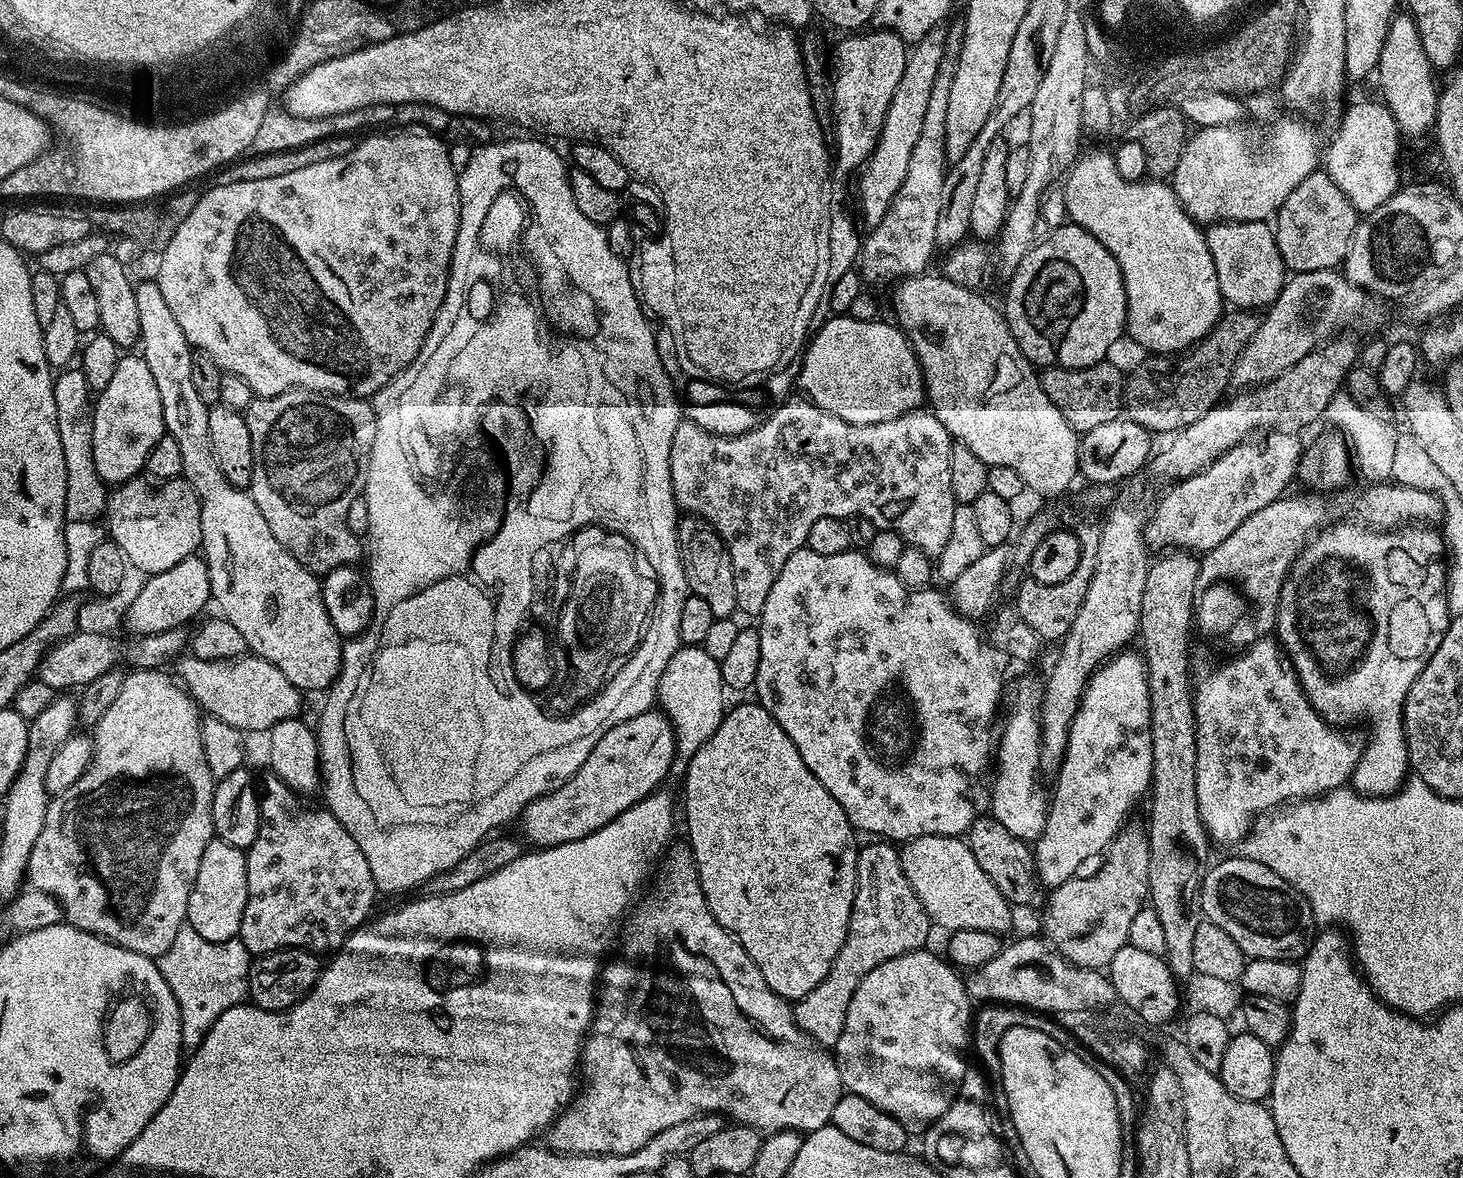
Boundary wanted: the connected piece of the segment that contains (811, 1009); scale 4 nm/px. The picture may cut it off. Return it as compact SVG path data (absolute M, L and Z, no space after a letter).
M888 842L872 843L876 844L861 847L856 853L856 893L842 950L838 950L838 958L834 958L826 978L822 978L810 994L795 1001L792 1010L801 1030L821 1046L835 1046L838 1042L858 982L862 982L874 966L882 966L882 962L890 962L890 958L921 951L927 945L924 943L928 935L934 931L932 920L903 873L900 852Z

